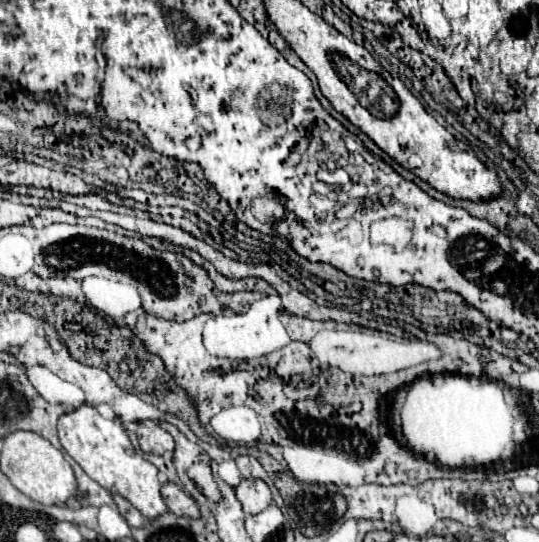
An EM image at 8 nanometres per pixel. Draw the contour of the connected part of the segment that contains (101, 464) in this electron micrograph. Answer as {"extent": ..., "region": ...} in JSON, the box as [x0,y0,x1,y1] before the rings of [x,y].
{"extent":[57,405,167,521],"region":[[[81,405],[65,415],[61,415],[57,423],[59,441],[63,449],[81,465],[81,469],[105,487],[111,493],[123,495],[129,503],[133,503],[149,521],[163,515],[167,511],[161,493],[159,493],[159,477],[157,467],[145,461],[141,455],[135,453],[129,435],[121,427],[119,419],[105,419],[99,411],[91,405]]]}

